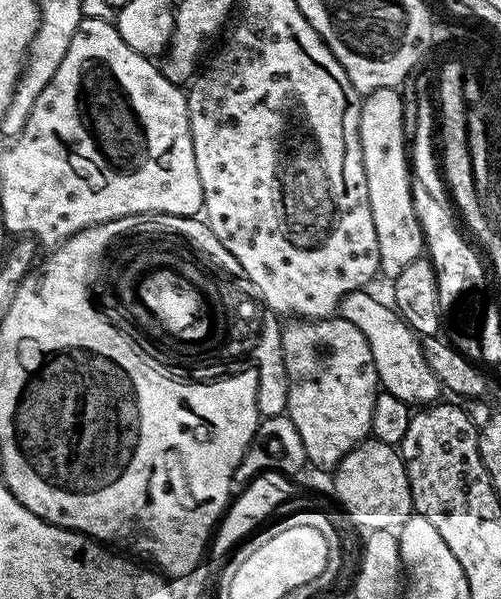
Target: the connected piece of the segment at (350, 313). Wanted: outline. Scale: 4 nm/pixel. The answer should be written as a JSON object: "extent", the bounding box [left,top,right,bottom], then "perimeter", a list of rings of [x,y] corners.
{"extent":[337,291,441,407],"perimeter":[[[360,291],[345,295],[337,313],[338,316],[351,321],[353,327],[361,331],[361,335],[365,335],[369,343],[369,351],[373,351],[373,363],[379,376],[380,386],[386,392],[397,395],[397,399],[407,402],[411,407],[426,407],[438,402],[441,386],[437,375],[429,371],[429,363],[425,363],[420,338],[388,302],[387,305],[375,297],[370,297],[367,291]]]}

